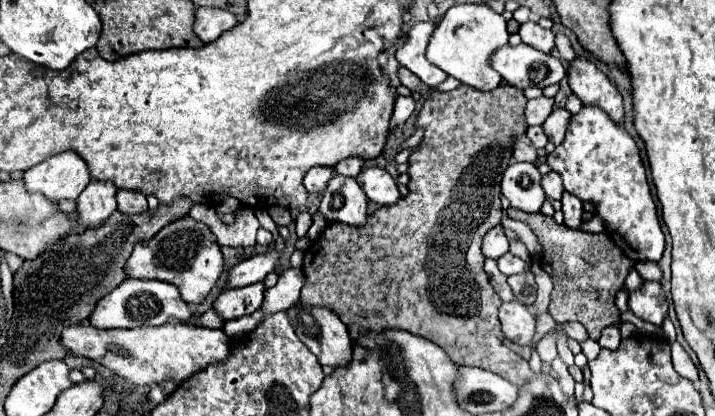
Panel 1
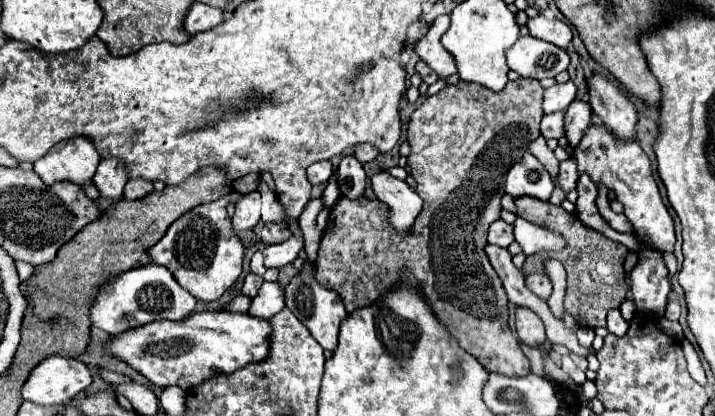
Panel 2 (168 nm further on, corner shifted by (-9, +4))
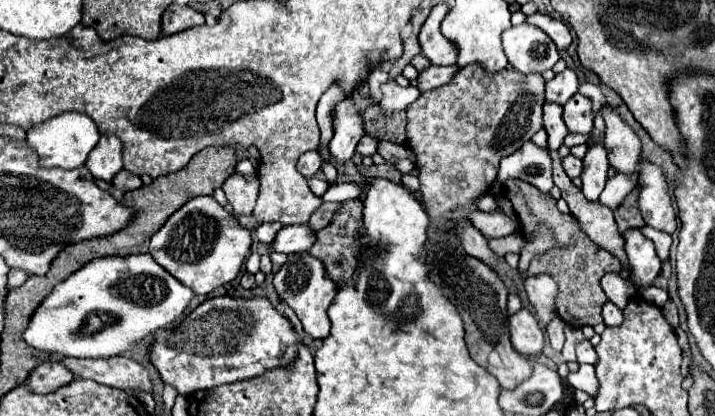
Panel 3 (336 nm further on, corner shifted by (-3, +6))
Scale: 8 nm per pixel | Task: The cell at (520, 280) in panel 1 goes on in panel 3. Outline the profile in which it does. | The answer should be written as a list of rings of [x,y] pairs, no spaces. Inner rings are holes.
[[[537,274],[529,276],[525,280],[525,292],[527,298],[535,310],[535,316],[543,329],[546,330],[549,320],[557,314],[555,310],[555,298],[557,298],[557,284],[549,274]]]

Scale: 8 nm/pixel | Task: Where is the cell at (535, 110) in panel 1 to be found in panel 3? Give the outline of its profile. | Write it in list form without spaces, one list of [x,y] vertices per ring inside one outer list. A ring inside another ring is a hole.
[[[565,68],[561,74],[557,74],[553,80],[547,82],[545,88],[545,98],[549,102],[557,102],[557,104],[565,104],[579,88],[579,80],[577,74],[571,68]]]

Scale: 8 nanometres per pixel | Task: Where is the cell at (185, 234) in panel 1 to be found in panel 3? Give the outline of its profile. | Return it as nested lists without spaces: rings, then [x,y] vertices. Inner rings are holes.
[[[195,196],[195,200],[181,206],[165,226],[151,236],[149,254],[195,294],[209,294],[239,274],[251,252],[251,244],[251,232],[241,226],[229,210],[217,204],[213,196]]]

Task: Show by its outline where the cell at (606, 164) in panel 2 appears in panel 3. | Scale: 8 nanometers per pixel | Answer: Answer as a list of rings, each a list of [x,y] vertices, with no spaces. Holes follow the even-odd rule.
[[[641,162],[639,168],[639,210],[643,214],[643,220],[647,226],[673,234],[677,228],[677,216],[671,206],[669,186],[663,168]]]

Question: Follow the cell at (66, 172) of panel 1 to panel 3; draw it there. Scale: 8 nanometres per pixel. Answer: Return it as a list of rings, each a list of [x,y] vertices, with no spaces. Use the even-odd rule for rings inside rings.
[[[63,112],[63,114],[57,114],[55,118],[49,118],[47,122],[41,122],[29,128],[27,142],[37,152],[41,166],[45,168],[59,166],[65,170],[73,170],[85,164],[89,152],[99,142],[99,130],[95,128],[95,122],[89,116],[81,112]]]

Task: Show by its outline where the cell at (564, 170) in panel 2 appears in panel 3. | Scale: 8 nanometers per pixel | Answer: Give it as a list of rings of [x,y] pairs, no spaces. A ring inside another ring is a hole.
[[[569,154],[567,158],[563,158],[563,168],[565,168],[569,178],[577,178],[581,174],[581,170],[583,170],[583,162],[581,162],[581,158]]]

